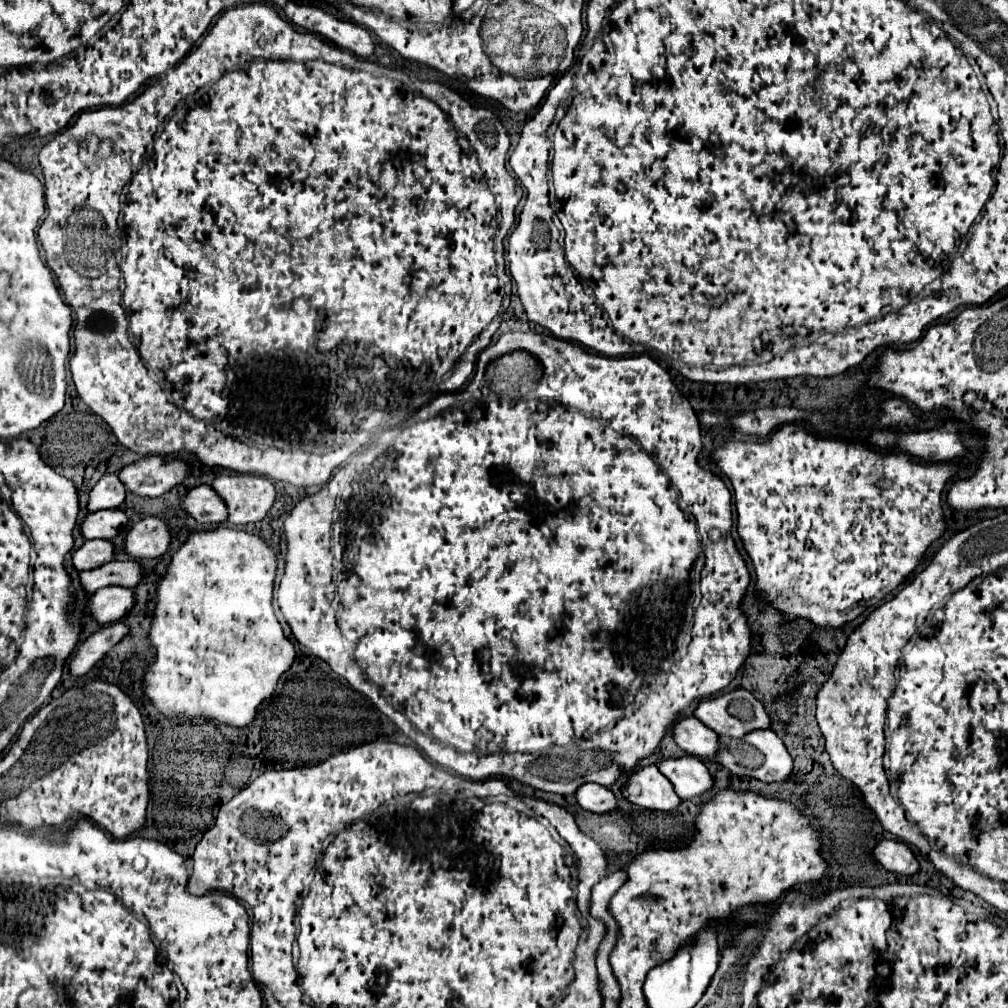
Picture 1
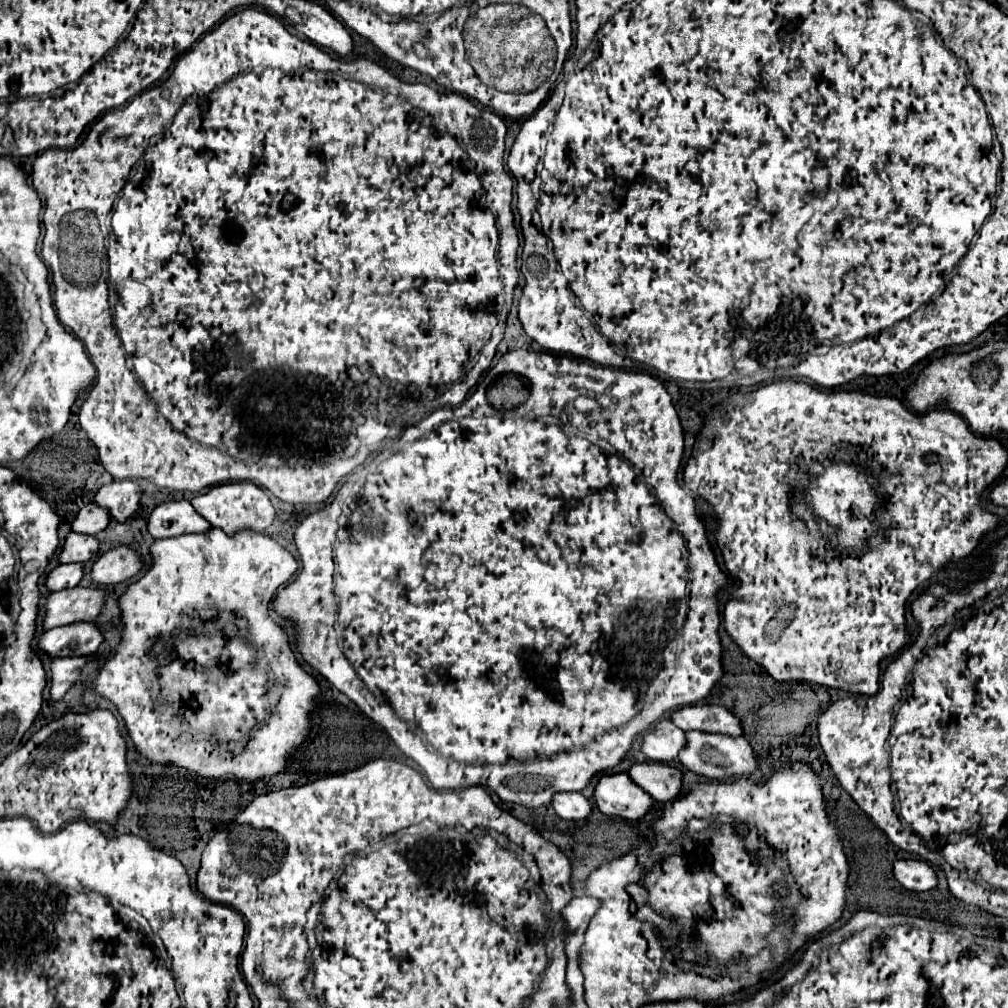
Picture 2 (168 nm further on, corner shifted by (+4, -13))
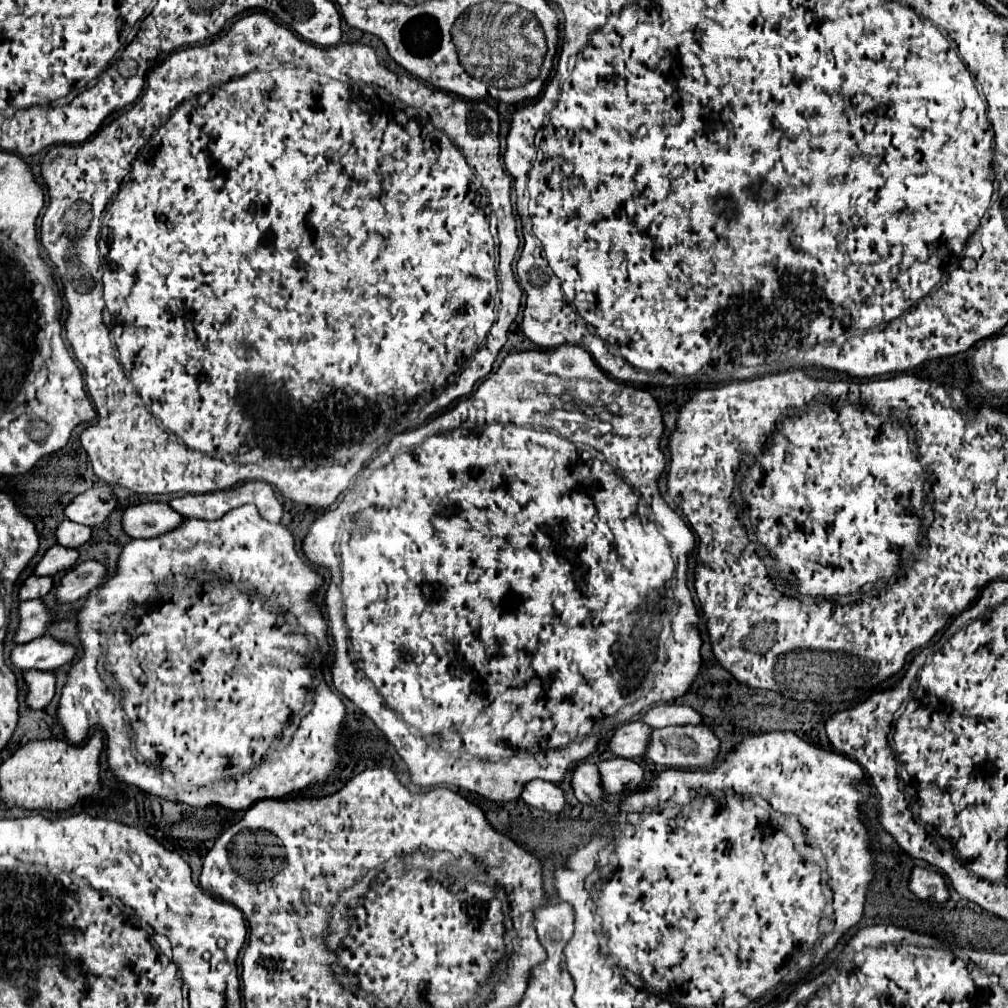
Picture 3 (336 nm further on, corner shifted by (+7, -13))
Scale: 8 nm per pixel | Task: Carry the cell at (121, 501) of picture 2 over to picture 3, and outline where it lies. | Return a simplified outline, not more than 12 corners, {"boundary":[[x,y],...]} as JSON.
{"boundary":[[111,487],[77,495],[63,511],[81,525],[101,525],[115,509]]}

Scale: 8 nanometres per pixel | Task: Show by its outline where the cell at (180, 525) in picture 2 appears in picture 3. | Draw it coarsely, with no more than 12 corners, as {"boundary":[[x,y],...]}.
{"boundary":[[139,503],[123,511],[123,531],[151,539],[183,517],[167,503]]}

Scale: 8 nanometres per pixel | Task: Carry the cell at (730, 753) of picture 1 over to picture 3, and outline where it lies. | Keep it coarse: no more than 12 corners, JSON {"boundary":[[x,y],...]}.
{"boundary":[[705,725],[653,729],[645,757],[709,767],[719,739]]}

